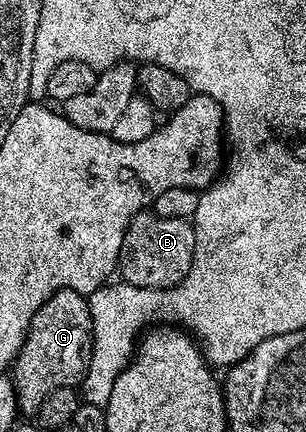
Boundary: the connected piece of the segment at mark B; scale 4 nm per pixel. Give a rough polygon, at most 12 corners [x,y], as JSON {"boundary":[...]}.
{"boundary":[[136,214],[117,270],[141,292],[172,290],[193,267],[192,221]]}

